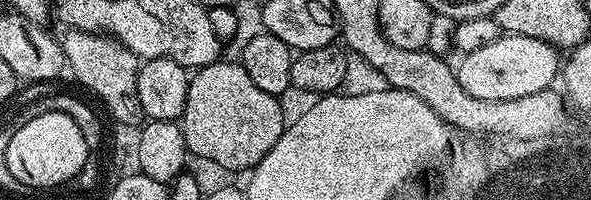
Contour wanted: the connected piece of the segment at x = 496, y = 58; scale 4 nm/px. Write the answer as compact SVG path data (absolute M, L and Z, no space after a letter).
M505 33L496 41L492 41L492 45L484 45L481 49L476 49L472 53L462 55L460 61L462 64L457 64L456 70L458 72L458 80L460 85L464 85L464 89L468 89L468 93L472 93L472 97L480 97L488 101L504 101L505 99L515 99L516 97L528 97L528 93L540 93L541 91L551 90L555 86L554 78L559 78L560 75L560 59L558 63L559 52L552 46L551 43L540 41L536 37L524 37L523 35L507 35Z

